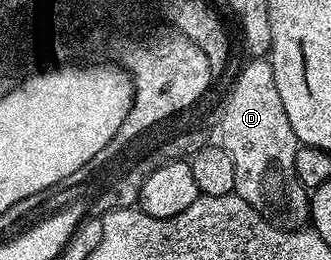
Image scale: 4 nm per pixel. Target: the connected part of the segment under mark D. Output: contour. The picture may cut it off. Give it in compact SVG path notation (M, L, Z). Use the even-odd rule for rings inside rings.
M273 65L249 67L230 100L226 112L225 136L220 145L234 162L234 192L255 209L272 227L296 231L310 222L310 192L295 173L295 153L299 146L291 121L283 109L279 89L275 85Z

